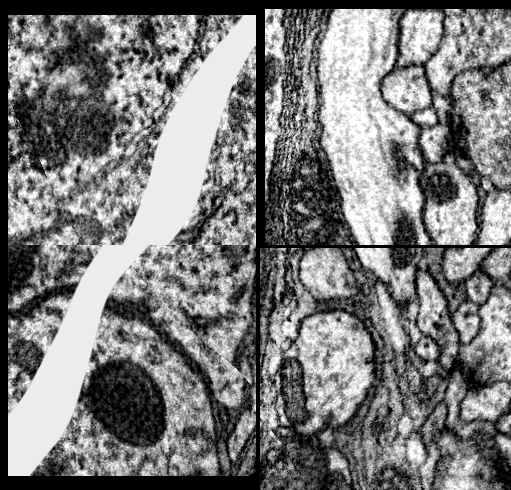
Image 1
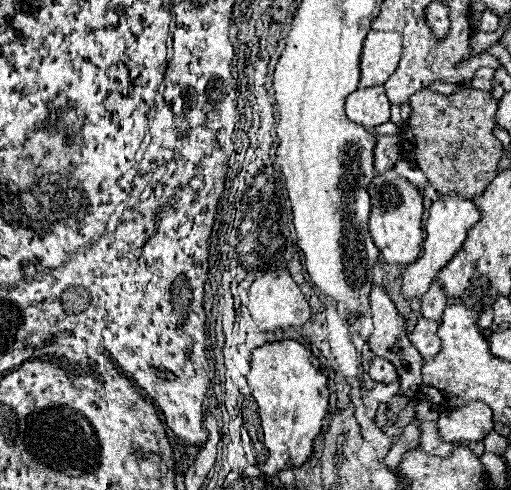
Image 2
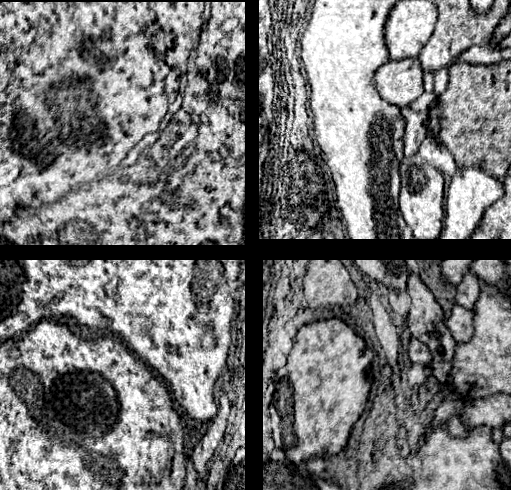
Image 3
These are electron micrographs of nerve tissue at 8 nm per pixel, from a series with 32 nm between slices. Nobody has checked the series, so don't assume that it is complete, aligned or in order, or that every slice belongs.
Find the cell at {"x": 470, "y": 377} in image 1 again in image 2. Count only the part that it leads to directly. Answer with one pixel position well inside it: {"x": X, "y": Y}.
{"x": 465, "y": 372}

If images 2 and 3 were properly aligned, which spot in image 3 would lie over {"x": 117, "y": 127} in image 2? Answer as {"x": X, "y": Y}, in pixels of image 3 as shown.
{"x": 153, "y": 59}

